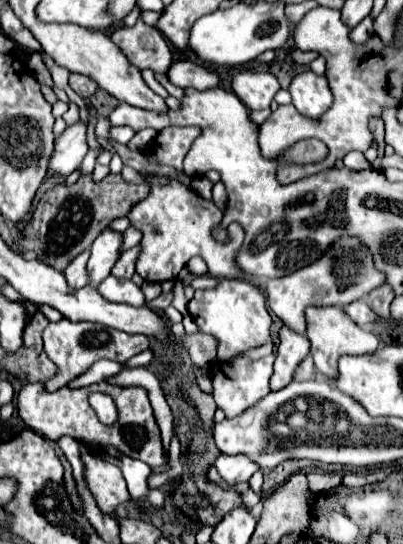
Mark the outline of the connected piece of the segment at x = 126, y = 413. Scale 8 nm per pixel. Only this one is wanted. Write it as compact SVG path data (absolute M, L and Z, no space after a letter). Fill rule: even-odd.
M25 383L17 395L17 411L29 429L33 429L35 433L43 435L49 441L57 443L57 437L71 435L79 443L91 445L91 449L95 451L105 447L119 448L123 455L141 459L151 468L165 463L165 451L161 445L159 427L155 423L153 409L149 405L147 391L143 387L119 387L111 383L97 383L81 389L61 387L51 393L45 389L43 383ZM95 391L113 397L117 407L117 421L113 425L103 425L95 409L89 405L89 395Z

